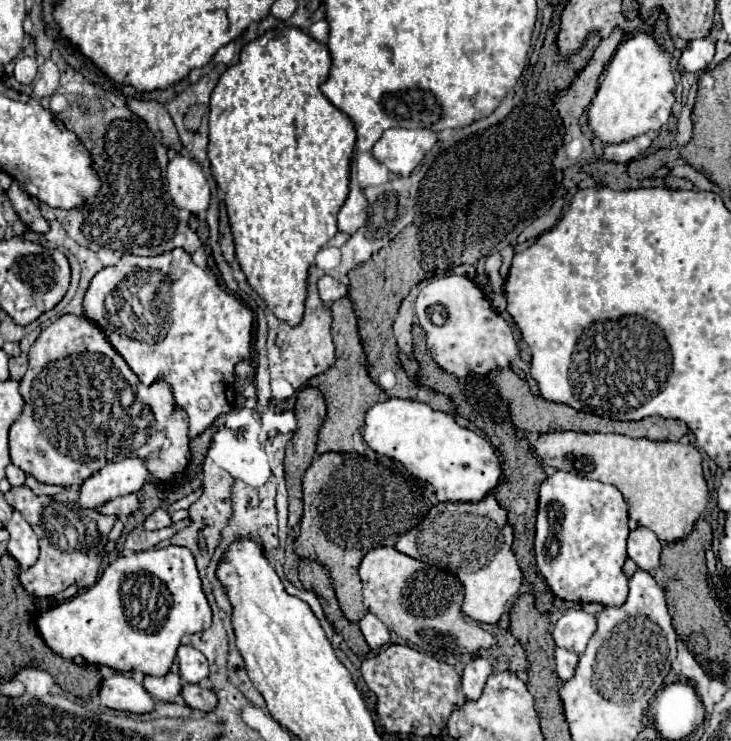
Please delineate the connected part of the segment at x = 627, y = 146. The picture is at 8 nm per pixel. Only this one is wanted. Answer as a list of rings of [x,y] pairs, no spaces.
[[[636,136],[628,142],[620,142],[620,144],[606,144],[602,150],[602,160],[604,162],[630,162],[636,156],[640,156],[642,152],[646,152],[650,144],[652,144],[652,140],[648,136]]]

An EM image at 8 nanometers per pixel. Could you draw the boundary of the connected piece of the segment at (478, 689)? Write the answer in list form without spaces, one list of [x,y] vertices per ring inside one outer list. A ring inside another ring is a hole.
[[[476,658],[466,664],[462,674],[462,690],[466,700],[478,700],[482,696],[482,688],[492,672],[492,666],[486,658]]]

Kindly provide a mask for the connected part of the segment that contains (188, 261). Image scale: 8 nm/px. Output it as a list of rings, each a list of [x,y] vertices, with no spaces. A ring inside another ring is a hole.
[[[176,248],[162,256],[122,256],[116,266],[102,268],[90,282],[84,296],[84,316],[92,320],[108,338],[112,348],[136,372],[142,384],[164,380],[172,388],[174,406],[184,410],[190,420],[188,436],[202,434],[220,414],[234,406],[234,366],[250,356],[252,310],[236,296],[220,288],[214,274],[196,266],[188,252]]]

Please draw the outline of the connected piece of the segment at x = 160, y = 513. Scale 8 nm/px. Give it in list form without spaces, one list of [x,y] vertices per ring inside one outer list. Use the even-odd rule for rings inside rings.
[[[162,508],[154,510],[154,512],[144,520],[144,528],[146,528],[146,530],[158,530],[158,528],[166,528],[166,526],[170,526],[170,524],[172,524],[170,514],[168,514],[166,510],[162,510]]]

